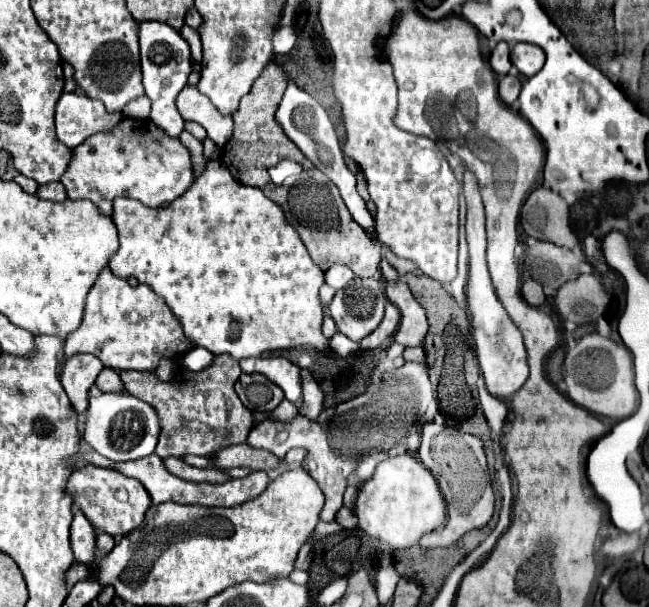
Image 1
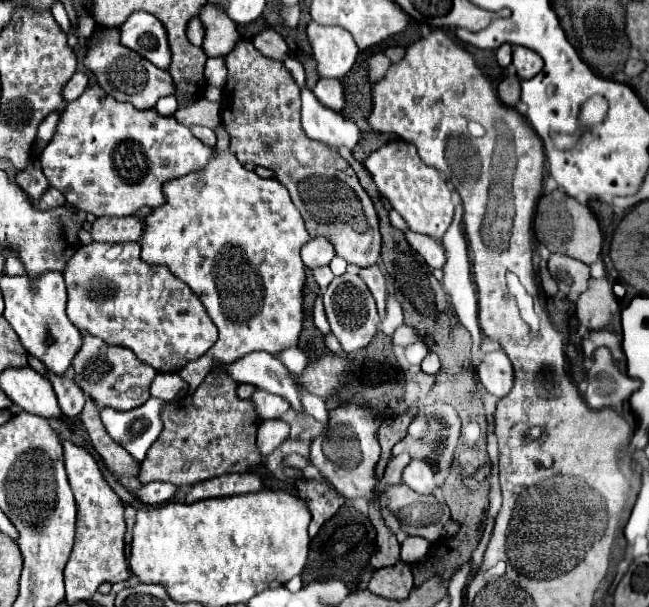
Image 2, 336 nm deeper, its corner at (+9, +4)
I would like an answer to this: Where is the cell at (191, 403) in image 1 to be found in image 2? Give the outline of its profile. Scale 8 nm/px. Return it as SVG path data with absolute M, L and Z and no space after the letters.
M210 371L194 395L170 401L162 413L164 429L154 441L140 465L138 481L166 481L178 487L190 487L214 475L238 471L246 473L262 461L256 447L258 415L252 401L238 399L236 383L220 371Z

